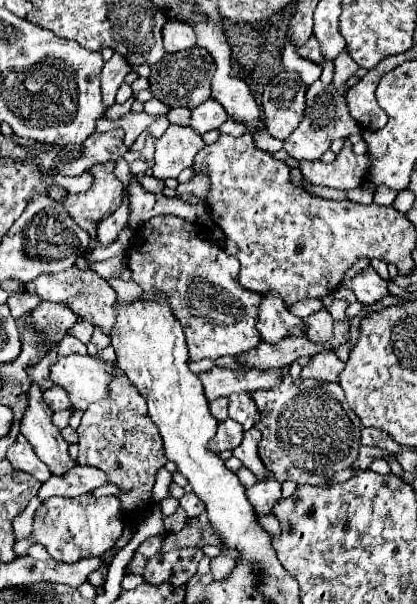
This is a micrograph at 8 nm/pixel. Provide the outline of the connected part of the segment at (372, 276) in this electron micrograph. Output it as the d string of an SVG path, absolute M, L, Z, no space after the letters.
M372 268L362 270L362 272L352 280L352 290L354 290L358 302L360 302L360 304L366 304L366 306L376 304L378 300L382 300L384 296L390 294L386 280L380 278L378 272L372 270Z

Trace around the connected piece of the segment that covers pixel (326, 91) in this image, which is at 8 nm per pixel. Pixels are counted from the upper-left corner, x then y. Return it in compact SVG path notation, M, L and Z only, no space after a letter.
M316 80L314 84L308 86L306 92L306 112L302 122L298 124L298 128L284 140L284 150L300 160L318 160L328 148L330 142L336 138L348 138L350 134L360 134L362 128L358 128L358 122L350 116L346 98L332 86L324 86L320 80Z

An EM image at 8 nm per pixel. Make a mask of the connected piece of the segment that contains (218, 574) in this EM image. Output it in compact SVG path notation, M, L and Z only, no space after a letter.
M220 552L220 556L218 558L214 558L212 560L212 576L214 576L214 580L226 580L228 576L230 576L230 572L234 570L234 566L236 566L236 558L234 558L236 554L232 554L232 552Z

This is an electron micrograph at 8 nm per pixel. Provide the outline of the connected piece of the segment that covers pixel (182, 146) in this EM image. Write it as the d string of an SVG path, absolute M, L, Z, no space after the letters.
M172 124L156 140L156 158L154 158L154 176L156 178L178 178L184 168L194 164L194 156L204 148L204 140L188 126Z

